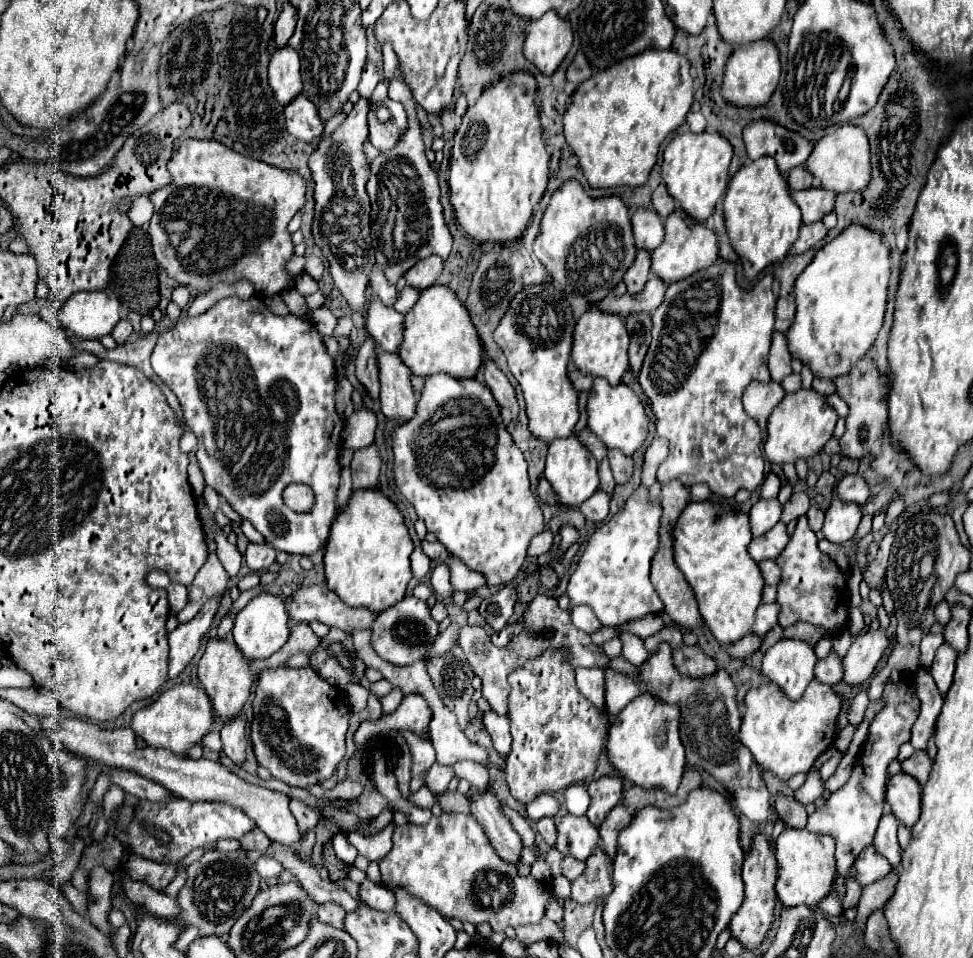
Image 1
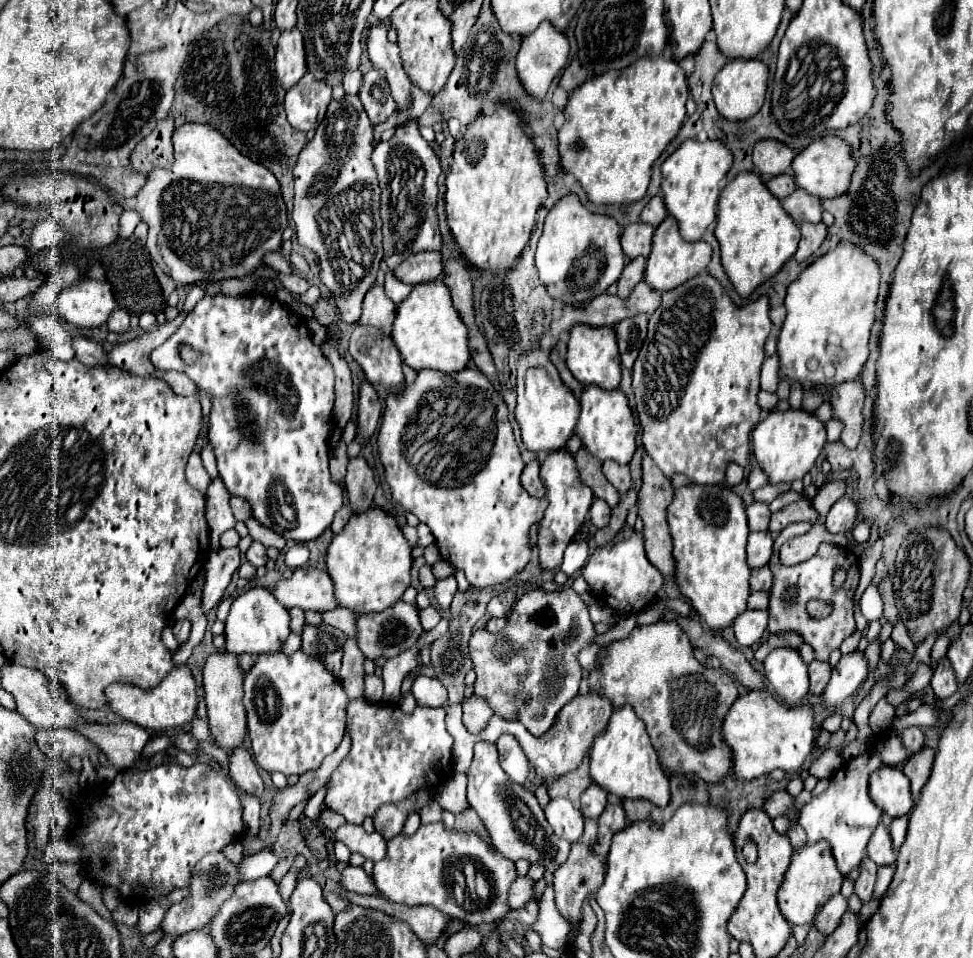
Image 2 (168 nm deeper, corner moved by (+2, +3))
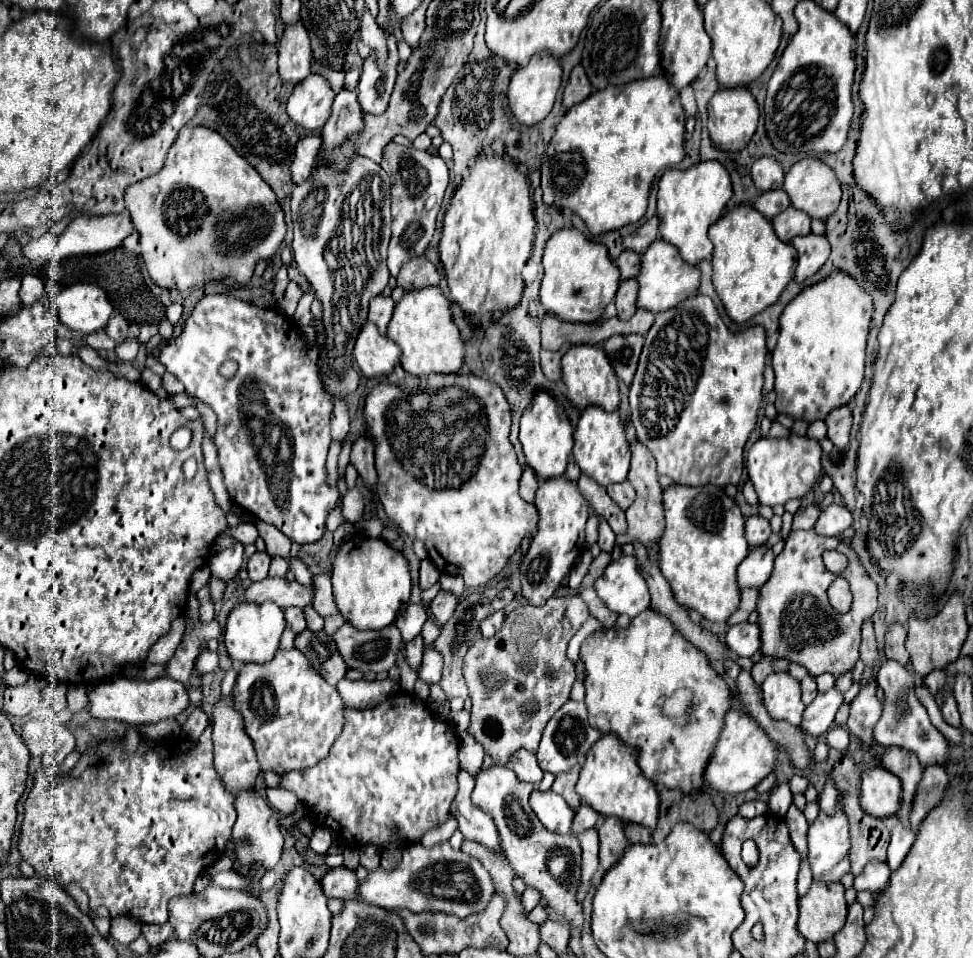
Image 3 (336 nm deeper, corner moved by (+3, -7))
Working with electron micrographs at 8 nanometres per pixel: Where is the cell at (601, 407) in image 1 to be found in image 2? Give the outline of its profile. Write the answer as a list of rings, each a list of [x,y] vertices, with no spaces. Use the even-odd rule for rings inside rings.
[[[589,385],[583,389],[579,405],[581,405],[581,413],[575,433],[581,437],[583,445],[601,461],[613,459],[621,465],[627,465],[635,453],[635,437],[639,433],[639,425],[629,407],[627,395],[621,389],[607,391],[601,389],[599,385]]]

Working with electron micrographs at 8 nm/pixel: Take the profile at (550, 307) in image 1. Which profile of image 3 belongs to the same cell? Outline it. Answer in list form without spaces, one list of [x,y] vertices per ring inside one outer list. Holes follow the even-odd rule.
[[[538,393],[530,407],[530,415],[522,415],[520,419],[520,443],[526,455],[526,463],[534,469],[540,479],[560,477],[566,471],[568,457],[572,453],[572,425],[564,413],[560,413],[560,405],[548,393]]]

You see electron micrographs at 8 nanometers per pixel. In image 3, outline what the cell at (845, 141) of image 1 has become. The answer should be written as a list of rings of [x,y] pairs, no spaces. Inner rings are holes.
[[[806,157],[792,165],[784,179],[784,191],[794,209],[804,211],[810,219],[828,219],[840,203],[840,183],[834,171],[818,159]]]

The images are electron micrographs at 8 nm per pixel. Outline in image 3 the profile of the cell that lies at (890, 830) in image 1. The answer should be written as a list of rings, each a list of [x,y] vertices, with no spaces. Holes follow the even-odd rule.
[[[870,861],[860,875],[854,879],[856,891],[870,891],[870,893],[882,893],[888,887],[890,869],[882,861]]]

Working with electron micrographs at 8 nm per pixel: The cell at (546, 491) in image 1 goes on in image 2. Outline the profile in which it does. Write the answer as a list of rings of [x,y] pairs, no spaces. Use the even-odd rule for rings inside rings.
[[[533,459],[529,465],[525,465],[523,475],[521,475],[521,485],[527,489],[529,495],[533,495],[537,499],[541,499],[541,497],[547,495],[545,483],[539,477],[539,461],[537,459]]]

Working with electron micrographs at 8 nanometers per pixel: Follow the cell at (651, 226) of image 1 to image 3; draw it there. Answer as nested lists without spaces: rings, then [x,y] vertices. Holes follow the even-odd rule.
[[[624,251],[624,253],[616,259],[616,265],[618,265],[618,269],[620,269],[620,279],[622,279],[622,281],[634,279],[634,277],[638,277],[640,255],[634,253],[634,251]]]

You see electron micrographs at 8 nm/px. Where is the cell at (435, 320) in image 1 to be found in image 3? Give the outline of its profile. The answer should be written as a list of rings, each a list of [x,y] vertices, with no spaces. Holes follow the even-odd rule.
[[[424,287],[404,293],[404,297],[394,307],[388,331],[388,337],[402,349],[400,365],[410,375],[456,373],[462,367],[464,343],[460,339],[458,327],[452,321],[450,301],[438,287]]]

